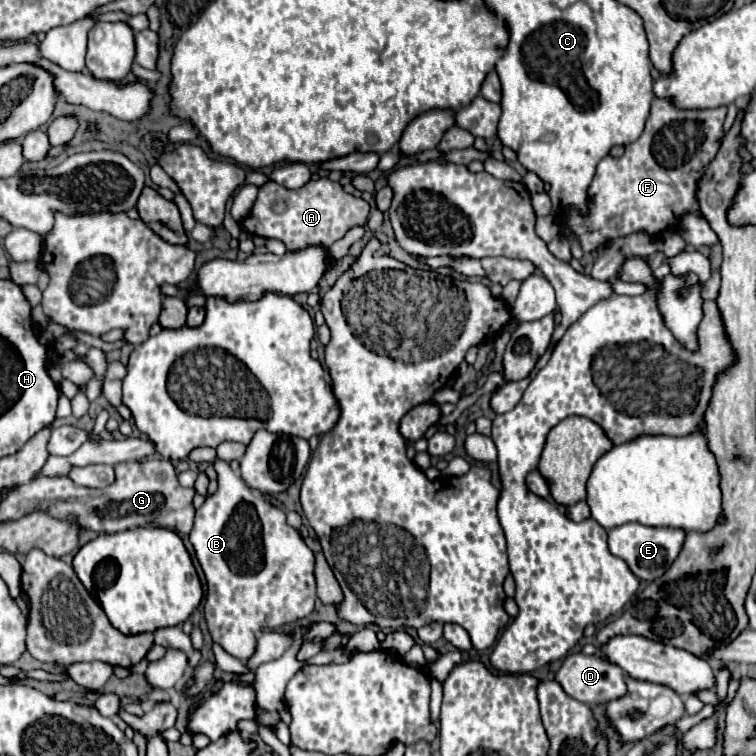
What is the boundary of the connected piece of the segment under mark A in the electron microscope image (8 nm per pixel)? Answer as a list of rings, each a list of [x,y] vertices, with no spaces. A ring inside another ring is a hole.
[[[318,178],[310,180],[298,190],[288,190],[272,180],[268,180],[264,186],[260,186],[260,194],[254,202],[254,208],[250,214],[242,220],[242,226],[262,238],[276,238],[286,244],[288,250],[306,250],[310,246],[324,246],[328,248],[336,240],[344,238],[346,232],[354,226],[364,226],[368,218],[370,204],[364,202],[362,198],[356,198],[352,194],[346,194],[338,182],[332,182],[328,178]],[[274,200],[284,200],[286,202],[286,212],[284,214],[274,214],[272,212],[272,202]]]

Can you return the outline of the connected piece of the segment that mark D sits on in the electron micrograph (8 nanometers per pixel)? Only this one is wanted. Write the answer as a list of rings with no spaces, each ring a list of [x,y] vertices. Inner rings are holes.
[[[578,652],[578,654],[566,656],[560,670],[556,672],[556,682],[574,700],[584,702],[584,704],[594,704],[594,706],[596,704],[606,704],[612,698],[620,698],[626,692],[624,672],[620,672],[620,668],[616,668],[616,664],[608,662],[604,656],[598,656],[598,654],[586,656],[582,652]]]

